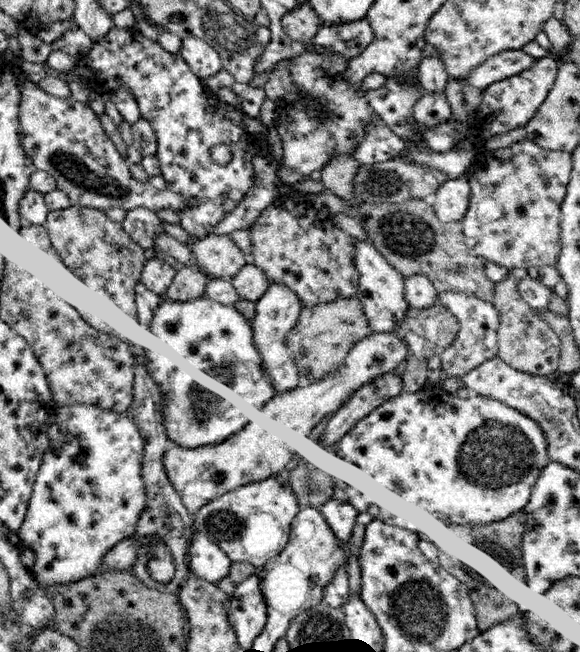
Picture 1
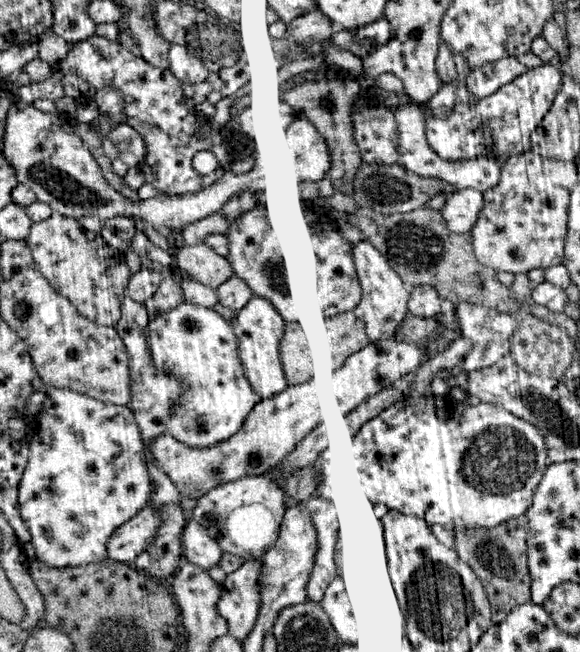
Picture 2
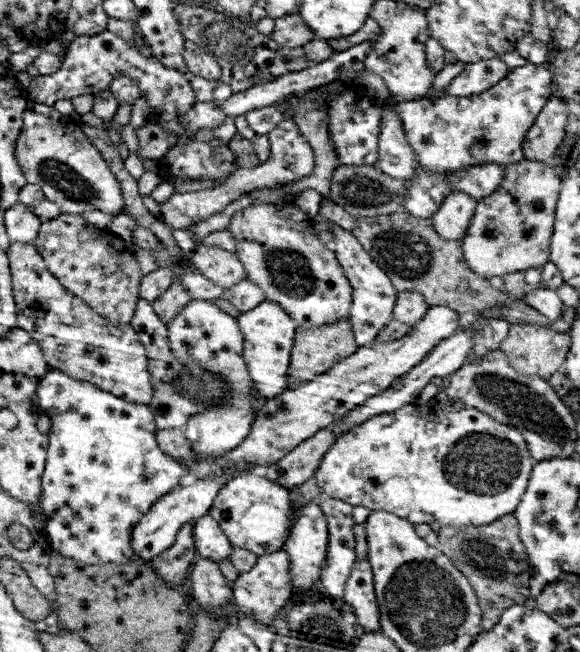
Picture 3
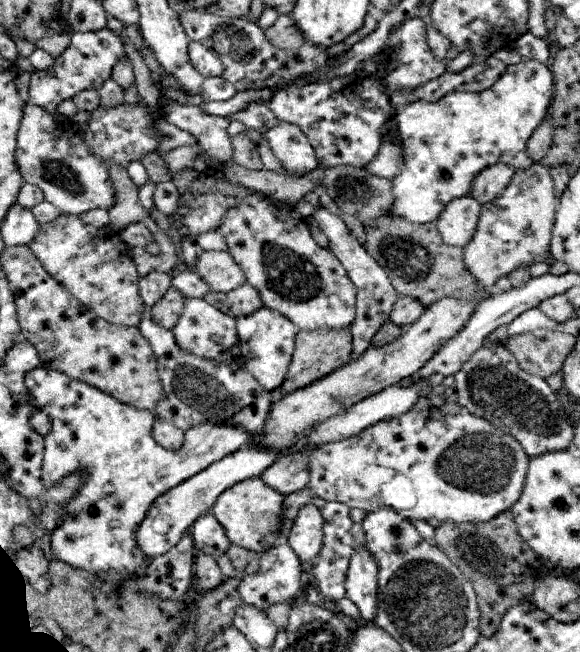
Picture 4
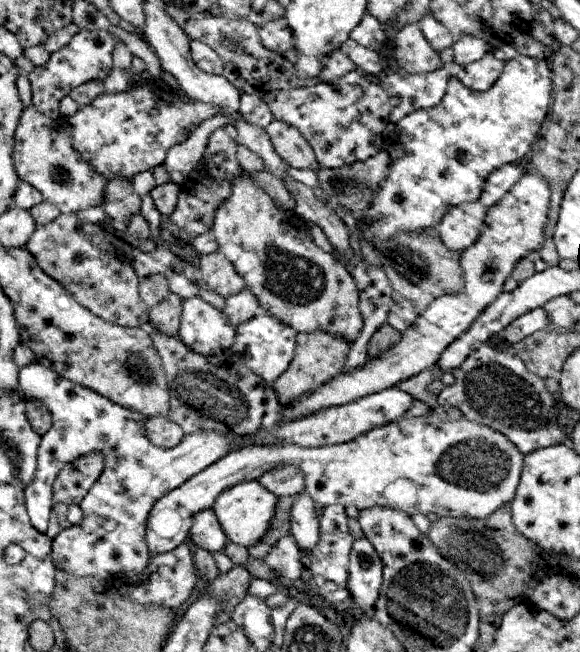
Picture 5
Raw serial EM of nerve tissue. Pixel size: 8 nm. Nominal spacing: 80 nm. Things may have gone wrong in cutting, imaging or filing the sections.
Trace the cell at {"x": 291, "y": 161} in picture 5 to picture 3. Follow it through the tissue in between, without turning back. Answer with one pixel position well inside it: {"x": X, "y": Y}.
{"x": 292, "y": 159}

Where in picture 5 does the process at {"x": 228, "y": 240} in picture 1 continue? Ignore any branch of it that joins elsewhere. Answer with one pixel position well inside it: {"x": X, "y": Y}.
{"x": 217, "y": 271}

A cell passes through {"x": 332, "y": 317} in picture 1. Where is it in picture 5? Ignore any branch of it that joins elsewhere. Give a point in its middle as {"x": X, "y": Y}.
{"x": 319, "y": 357}

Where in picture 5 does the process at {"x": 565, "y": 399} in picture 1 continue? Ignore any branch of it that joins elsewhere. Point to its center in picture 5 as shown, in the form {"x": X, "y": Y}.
{"x": 493, "y": 388}

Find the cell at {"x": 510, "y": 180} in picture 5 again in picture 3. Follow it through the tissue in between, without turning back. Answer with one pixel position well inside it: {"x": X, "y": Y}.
{"x": 480, "y": 181}

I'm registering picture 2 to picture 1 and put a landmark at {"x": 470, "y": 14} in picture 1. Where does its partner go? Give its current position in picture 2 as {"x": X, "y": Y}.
{"x": 476, "y": 21}

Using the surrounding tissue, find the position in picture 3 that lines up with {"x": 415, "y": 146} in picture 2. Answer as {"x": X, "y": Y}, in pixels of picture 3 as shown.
{"x": 400, "y": 149}

